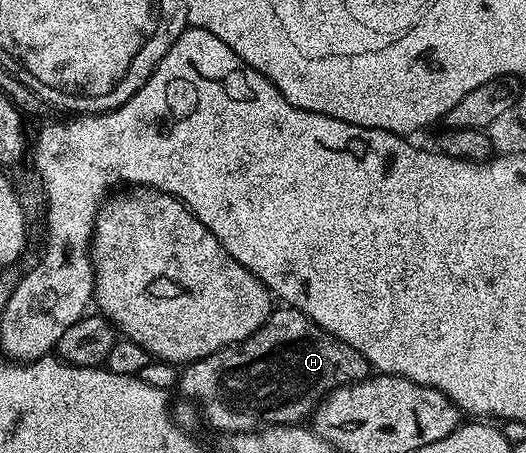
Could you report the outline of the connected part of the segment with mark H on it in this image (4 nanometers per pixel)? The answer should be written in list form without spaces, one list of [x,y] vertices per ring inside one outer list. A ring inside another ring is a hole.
[[[289,306],[279,307],[271,311],[266,323],[262,324],[257,331],[253,332],[248,339],[243,340],[239,344],[232,347],[222,348],[216,354],[208,355],[203,359],[198,359],[187,365],[179,375],[178,390],[188,398],[194,400],[201,408],[205,420],[215,428],[218,432],[227,432],[233,434],[236,432],[252,432],[256,429],[269,426],[271,424],[302,424],[303,421],[313,413],[314,409],[330,395],[336,388],[341,385],[338,380],[344,381],[346,385],[346,376],[350,376],[350,356],[346,356],[346,352],[350,352],[352,346],[348,346],[348,342],[340,342],[340,338],[336,338],[332,334],[323,331],[318,324],[312,322],[302,311]]]

